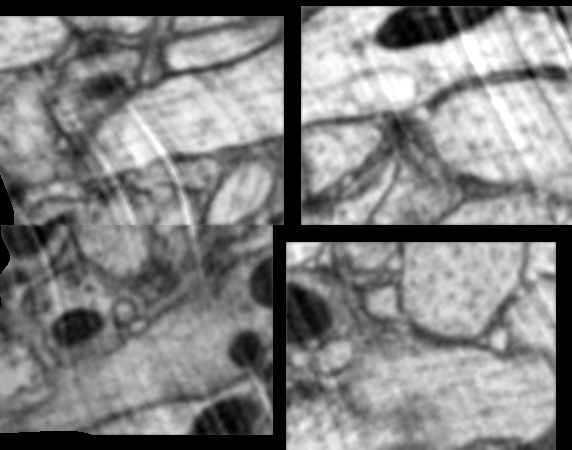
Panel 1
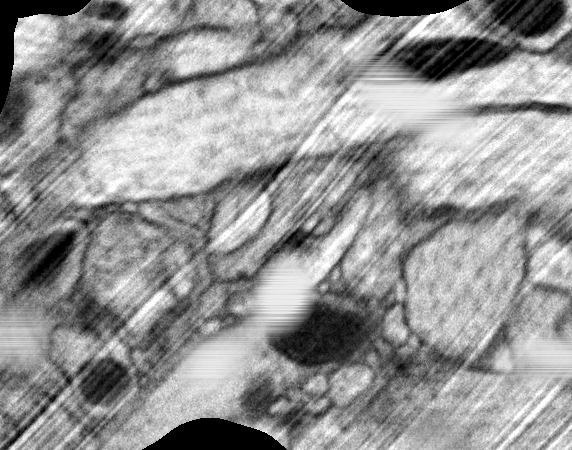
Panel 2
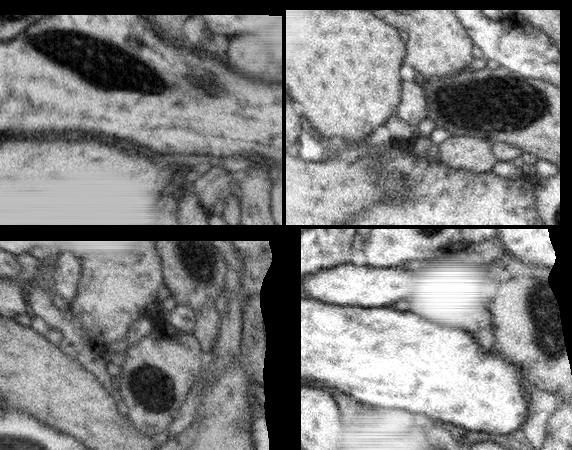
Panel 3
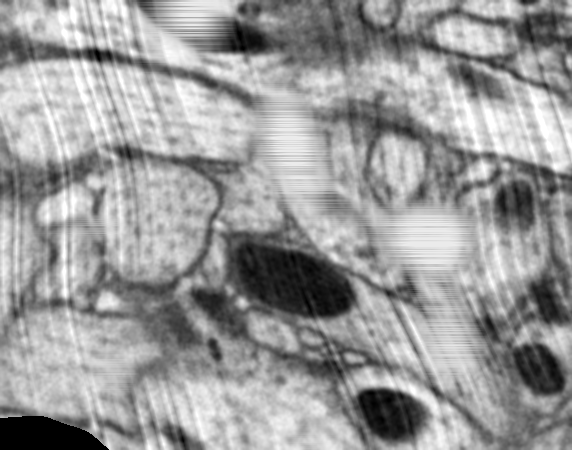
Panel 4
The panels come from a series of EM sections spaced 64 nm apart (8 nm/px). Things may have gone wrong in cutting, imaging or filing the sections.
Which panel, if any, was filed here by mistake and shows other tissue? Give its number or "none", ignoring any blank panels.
none

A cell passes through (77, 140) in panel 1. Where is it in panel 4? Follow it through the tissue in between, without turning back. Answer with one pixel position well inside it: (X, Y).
(540, 63)

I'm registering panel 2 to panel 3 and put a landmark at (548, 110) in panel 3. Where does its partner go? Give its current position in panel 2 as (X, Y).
(271, 339)

